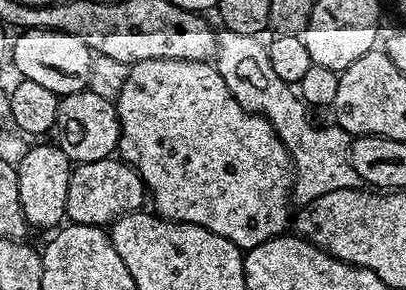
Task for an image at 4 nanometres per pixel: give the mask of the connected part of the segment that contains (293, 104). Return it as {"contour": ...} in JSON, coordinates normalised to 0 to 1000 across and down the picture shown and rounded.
{"contour":[[[564,103],[537,110],[537,190],[532,231],[537,252],[562,283],[571,338],[591,352],[613,386],[653,400],[675,438],[690,490],[714,521],[714,559],[722,569],[719,690],[741,710],[788,683],[788,669],[818,669],[818,655],[857,655],[892,634],[887,600],[862,569],[860,455],[830,434],[781,441],[764,417],[766,376],[736,334],[717,293],[697,283],[670,241],[660,200],[660,162],[643,152],[635,124],[581,117]]]}

